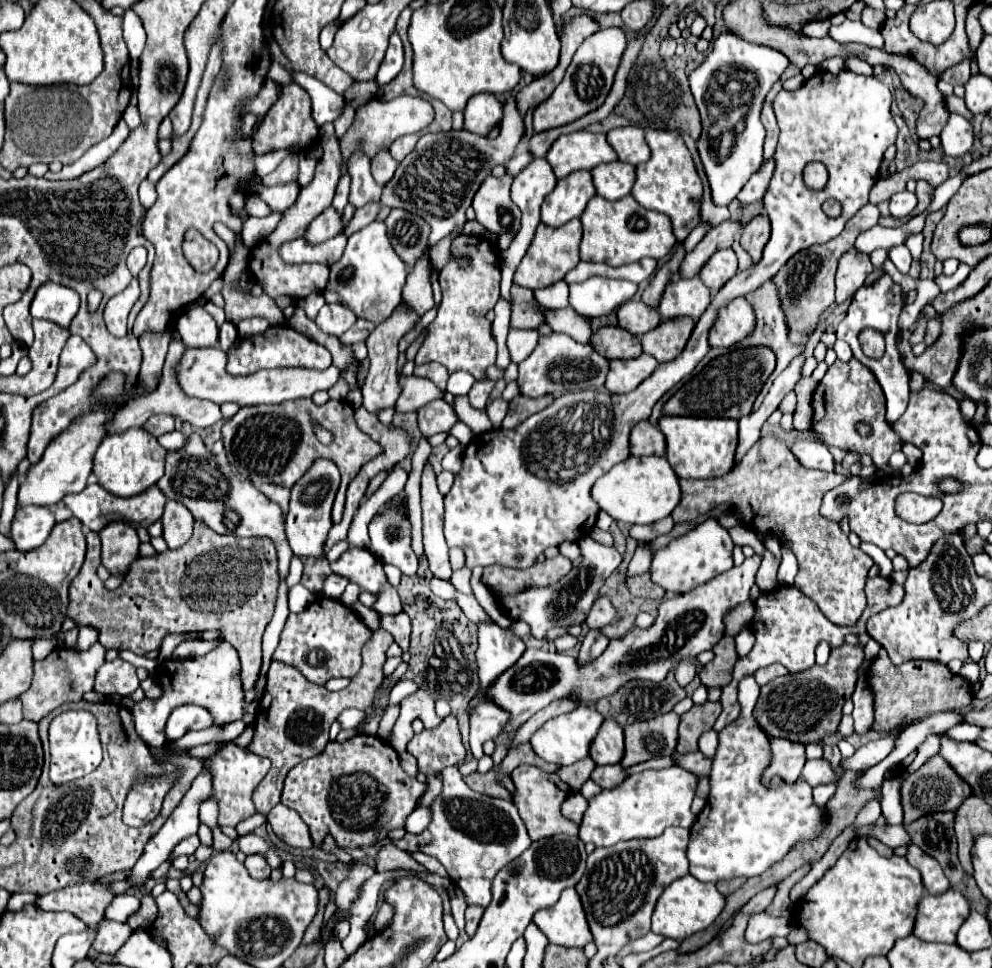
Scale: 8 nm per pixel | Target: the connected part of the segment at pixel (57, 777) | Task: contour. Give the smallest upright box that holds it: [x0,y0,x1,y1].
[49,710,101,784]

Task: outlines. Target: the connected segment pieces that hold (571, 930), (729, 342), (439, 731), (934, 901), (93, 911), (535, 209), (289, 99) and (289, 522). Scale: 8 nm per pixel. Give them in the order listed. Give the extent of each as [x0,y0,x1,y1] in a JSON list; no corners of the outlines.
[[533,887,593,948],[709,298,755,348],[407,714,465,806],[913,890,971,944],[37,884,113,924],[501,158,557,290],[253,82,315,154],[285,458,339,558]]

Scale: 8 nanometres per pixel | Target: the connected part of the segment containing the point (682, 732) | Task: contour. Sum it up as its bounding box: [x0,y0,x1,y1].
[677,704,711,754]

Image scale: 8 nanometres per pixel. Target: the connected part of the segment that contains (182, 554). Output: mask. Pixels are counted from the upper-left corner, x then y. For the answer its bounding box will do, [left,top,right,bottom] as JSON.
[67,522,279,690]

